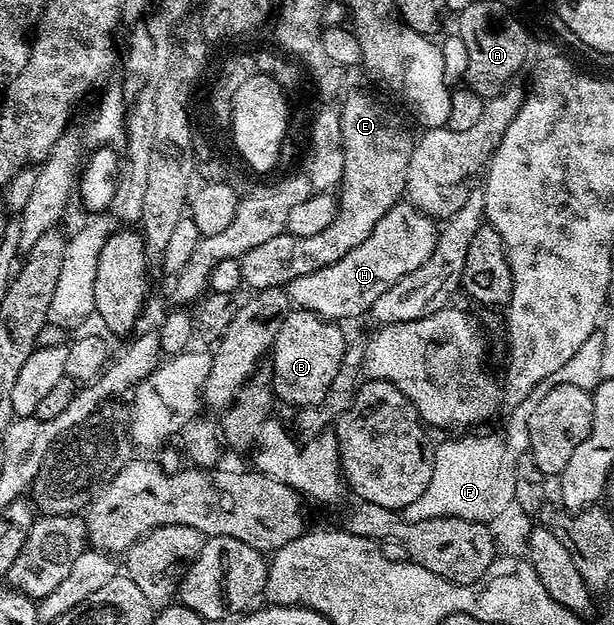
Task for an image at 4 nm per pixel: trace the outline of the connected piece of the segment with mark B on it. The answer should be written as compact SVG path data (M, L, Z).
M289 310L270 352L274 393L281 404L289 403L292 409L316 409L324 402L330 385L334 385L344 352L350 346L340 327L343 326L339 322L309 311Z

